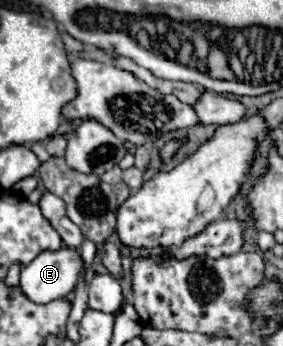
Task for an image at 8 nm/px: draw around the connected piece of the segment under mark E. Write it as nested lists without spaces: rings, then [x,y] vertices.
[[[72,248],[42,252],[20,272],[20,288],[36,304],[64,298],[76,288],[82,270],[80,254]]]

